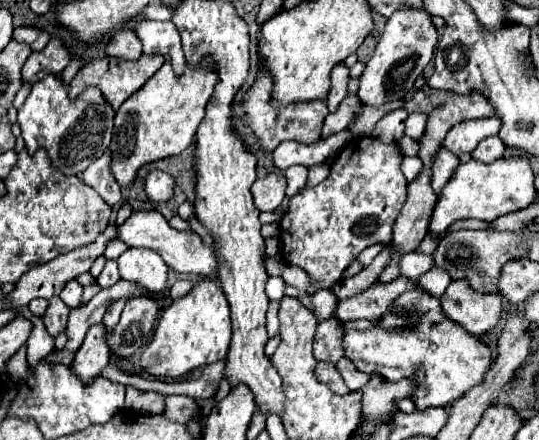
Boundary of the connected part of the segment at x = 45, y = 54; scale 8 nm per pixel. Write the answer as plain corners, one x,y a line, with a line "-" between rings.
53,35
43,51
33,51
23,67
23,81
35,83
47,73
59,75
71,61
71,53
59,35

